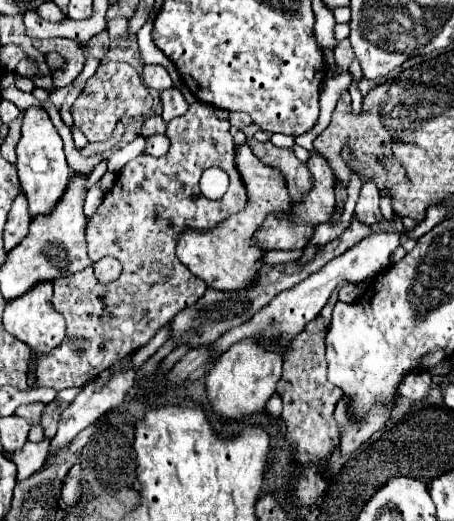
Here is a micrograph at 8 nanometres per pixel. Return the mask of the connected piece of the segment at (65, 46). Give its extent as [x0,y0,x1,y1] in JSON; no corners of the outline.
[33,36,105,88]

